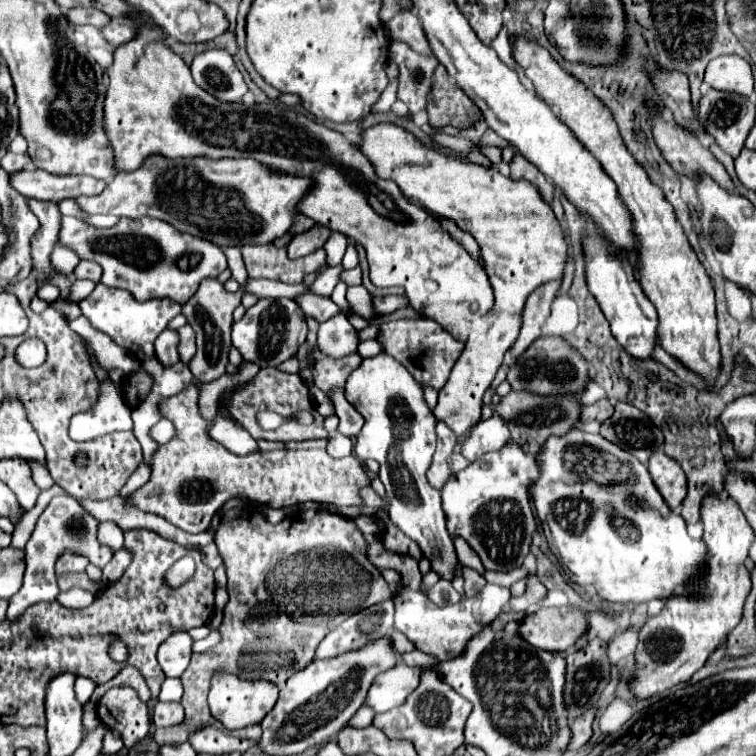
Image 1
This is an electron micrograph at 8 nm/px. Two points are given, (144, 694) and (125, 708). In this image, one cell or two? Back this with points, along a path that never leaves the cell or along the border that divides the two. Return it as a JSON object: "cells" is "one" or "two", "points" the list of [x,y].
{"cells":"two","points":[[106,691],[108,689],[111,689],[112,687],[117,686],[131,687],[133,689],[133,692],[136,692],[137,696],[144,703],[147,703]]}

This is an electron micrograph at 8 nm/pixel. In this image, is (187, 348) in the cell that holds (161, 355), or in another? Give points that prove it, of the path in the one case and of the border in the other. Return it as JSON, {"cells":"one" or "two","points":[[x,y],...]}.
{"cells":"two","points":[[177,330],[177,334],[179,334],[179,344],[177,344],[177,350],[180,356],[180,362]]}

